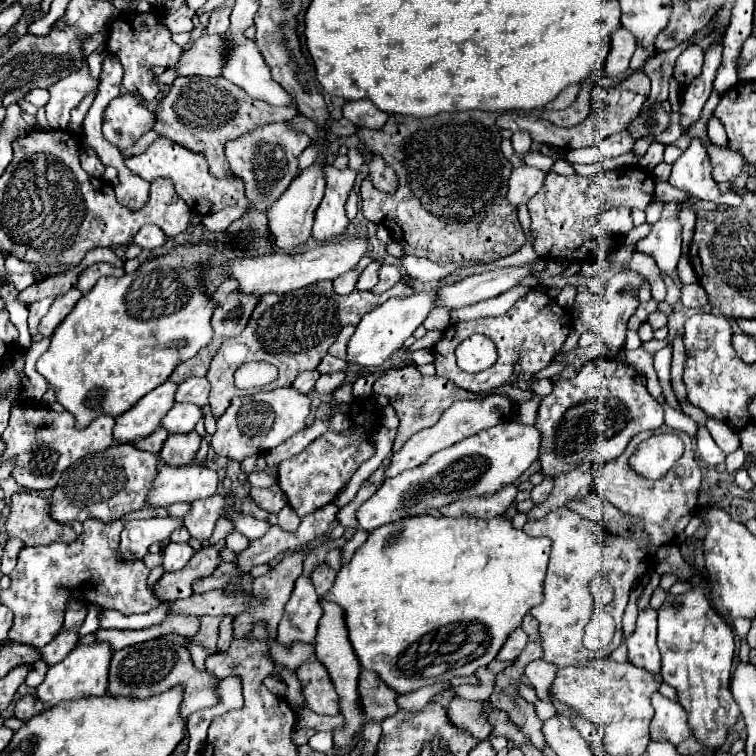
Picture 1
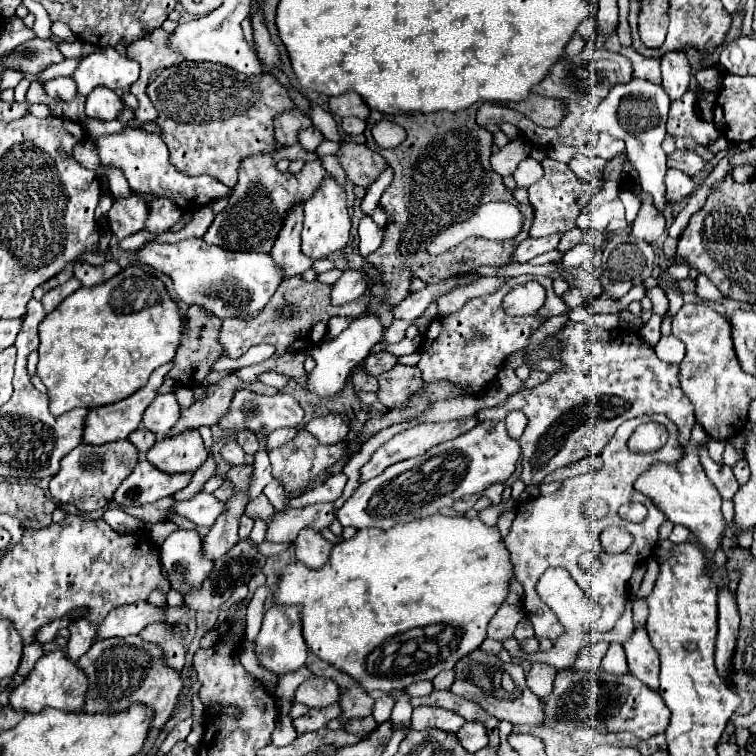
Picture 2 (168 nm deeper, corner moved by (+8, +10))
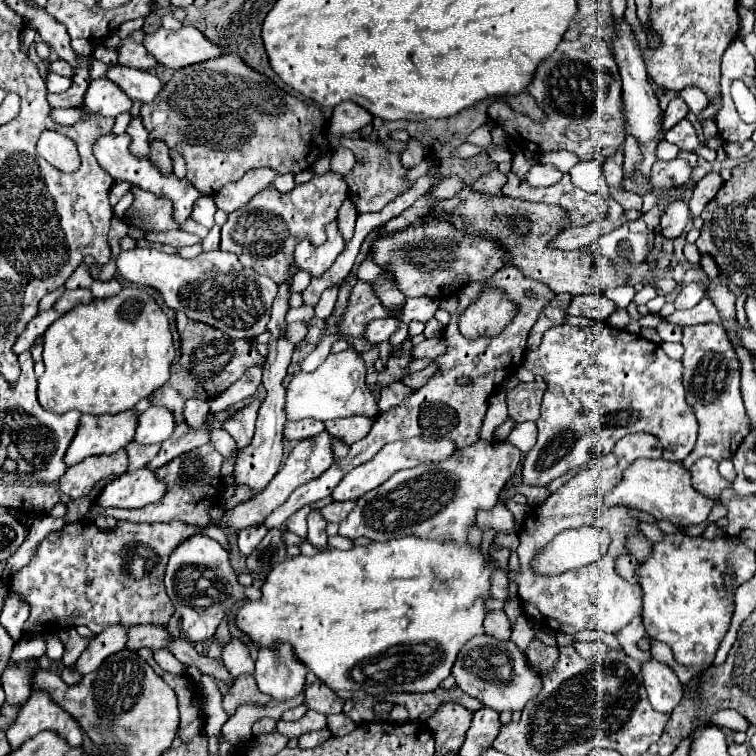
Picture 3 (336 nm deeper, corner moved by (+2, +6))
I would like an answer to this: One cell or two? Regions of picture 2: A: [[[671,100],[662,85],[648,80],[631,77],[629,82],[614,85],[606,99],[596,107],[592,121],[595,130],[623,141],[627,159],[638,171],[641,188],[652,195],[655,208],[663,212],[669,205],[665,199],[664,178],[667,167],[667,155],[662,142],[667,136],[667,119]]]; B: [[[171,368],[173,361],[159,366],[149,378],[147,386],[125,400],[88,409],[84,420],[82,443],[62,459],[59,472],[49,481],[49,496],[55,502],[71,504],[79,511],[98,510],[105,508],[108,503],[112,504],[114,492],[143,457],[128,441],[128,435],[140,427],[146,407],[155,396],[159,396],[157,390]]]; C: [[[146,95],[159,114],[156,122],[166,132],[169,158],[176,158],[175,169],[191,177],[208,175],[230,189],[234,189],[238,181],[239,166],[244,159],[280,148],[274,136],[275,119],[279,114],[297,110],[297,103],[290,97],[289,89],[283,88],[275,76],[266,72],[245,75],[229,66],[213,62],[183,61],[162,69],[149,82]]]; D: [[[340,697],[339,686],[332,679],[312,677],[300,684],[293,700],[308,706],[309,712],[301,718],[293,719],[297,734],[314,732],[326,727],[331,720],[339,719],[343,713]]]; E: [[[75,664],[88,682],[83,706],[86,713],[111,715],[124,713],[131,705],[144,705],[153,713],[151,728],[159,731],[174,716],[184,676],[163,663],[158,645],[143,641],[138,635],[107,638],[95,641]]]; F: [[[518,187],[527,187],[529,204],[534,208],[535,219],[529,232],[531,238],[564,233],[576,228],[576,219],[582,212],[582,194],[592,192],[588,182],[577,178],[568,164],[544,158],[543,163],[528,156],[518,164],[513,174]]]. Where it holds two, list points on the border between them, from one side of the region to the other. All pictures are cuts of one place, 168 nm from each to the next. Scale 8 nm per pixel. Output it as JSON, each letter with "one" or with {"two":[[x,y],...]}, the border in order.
{"A":"one","B":{"two":[[127,439],[118,439],[100,445],[82,443]]},"C":"one","D":{"two":[[338,703],[335,702],[320,708],[309,709]]},"E":"one","F":{"two":[[543,163],[543,175],[527,187]]}}

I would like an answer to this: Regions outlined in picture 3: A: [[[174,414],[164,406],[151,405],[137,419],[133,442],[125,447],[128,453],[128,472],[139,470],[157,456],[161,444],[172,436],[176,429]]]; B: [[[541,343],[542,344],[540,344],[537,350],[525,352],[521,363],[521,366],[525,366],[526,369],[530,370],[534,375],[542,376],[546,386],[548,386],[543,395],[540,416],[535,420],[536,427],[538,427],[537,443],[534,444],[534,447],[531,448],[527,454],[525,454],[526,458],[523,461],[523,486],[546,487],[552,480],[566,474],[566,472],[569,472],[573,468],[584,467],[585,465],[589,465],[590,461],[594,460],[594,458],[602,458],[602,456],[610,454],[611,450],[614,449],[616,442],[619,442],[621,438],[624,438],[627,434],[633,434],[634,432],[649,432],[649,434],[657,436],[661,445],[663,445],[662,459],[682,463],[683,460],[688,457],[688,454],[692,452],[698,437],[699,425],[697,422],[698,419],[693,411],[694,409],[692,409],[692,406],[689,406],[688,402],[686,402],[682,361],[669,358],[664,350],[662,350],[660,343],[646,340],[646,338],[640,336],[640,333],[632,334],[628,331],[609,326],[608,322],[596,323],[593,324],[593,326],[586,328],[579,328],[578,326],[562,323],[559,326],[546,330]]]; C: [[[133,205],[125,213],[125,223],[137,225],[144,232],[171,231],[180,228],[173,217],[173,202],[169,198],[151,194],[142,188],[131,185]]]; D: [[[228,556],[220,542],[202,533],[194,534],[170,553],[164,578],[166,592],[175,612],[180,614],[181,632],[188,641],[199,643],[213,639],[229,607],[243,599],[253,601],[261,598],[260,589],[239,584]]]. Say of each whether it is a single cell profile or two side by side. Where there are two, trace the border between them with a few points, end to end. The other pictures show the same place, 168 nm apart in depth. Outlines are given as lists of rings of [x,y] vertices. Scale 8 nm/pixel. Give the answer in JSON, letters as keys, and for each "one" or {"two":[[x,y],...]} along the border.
{"A":{"two":[[133,441],[141,444],[158,443],[160,445]]},"B":"one","C":"one","D":"one"}

